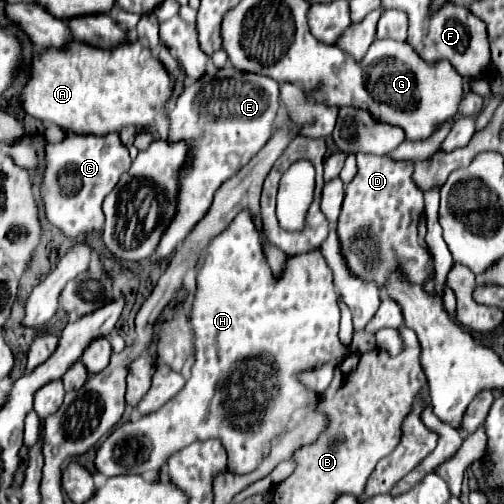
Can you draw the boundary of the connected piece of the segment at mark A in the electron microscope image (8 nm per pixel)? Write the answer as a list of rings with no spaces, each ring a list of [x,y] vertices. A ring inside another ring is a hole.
[[[73,41],[69,49],[51,49],[35,57],[21,105],[25,113],[43,123],[55,123],[65,131],[107,135],[127,125],[149,127],[155,115],[167,113],[165,105],[173,87],[171,73],[139,41],[123,43],[111,51]]]

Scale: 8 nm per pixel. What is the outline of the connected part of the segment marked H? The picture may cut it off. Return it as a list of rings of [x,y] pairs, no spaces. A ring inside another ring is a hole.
[[[241,211],[231,225],[211,241],[197,271],[197,291],[191,311],[191,325],[195,331],[195,363],[189,381],[181,393],[157,413],[143,415],[139,421],[129,421],[117,427],[97,451],[97,471],[107,477],[125,473],[141,475],[147,471],[155,473],[173,453],[195,441],[205,441],[211,437],[225,445],[231,473],[243,475],[255,471],[261,457],[265,457],[265,445],[287,429],[291,415],[297,409],[313,407],[319,399],[317,393],[299,383],[299,373],[325,363],[337,365],[349,355],[349,349],[345,349],[339,341],[339,317],[341,311],[333,287],[333,271],[321,251],[287,257],[283,273],[275,277],[249,211]]]

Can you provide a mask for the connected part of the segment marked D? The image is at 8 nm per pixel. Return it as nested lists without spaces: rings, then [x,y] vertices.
[[[357,153],[357,175],[345,189],[345,201],[337,223],[337,235],[341,241],[341,255],[345,259],[345,265],[349,271],[363,279],[365,283],[375,283],[377,287],[383,287],[387,281],[387,263],[393,267],[399,267],[405,281],[421,285],[425,283],[425,277],[433,275],[433,263],[431,253],[427,251],[425,243],[425,207],[423,207],[423,193],[413,185],[413,179],[409,179],[409,169],[401,165],[401,161],[391,159],[389,155],[373,157],[367,153]]]

